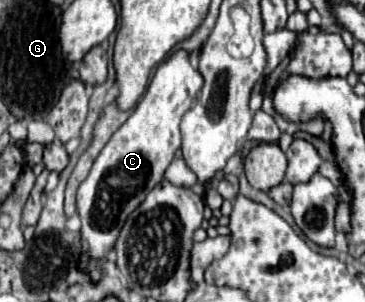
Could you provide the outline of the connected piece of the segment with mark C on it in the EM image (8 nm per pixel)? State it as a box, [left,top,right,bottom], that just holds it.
[77,50,203,280]

